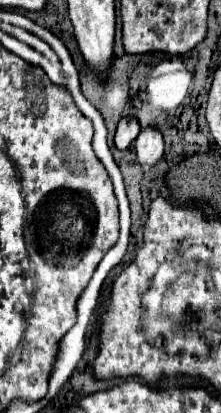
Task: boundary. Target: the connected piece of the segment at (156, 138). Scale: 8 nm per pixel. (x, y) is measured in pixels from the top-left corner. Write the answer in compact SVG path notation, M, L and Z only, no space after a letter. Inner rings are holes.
M146 127L136 137L136 153L142 167L152 167L164 153L164 139L156 127Z

